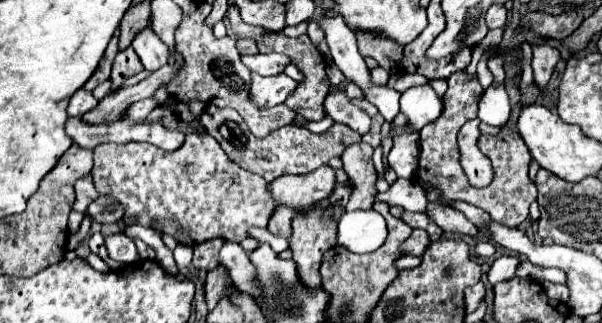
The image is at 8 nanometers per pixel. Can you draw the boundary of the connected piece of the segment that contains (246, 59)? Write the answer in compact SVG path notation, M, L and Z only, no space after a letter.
M257 53L255 57L253 55L241 55L241 61L251 69L255 67L255 73L259 73L259 75L275 75L275 73L281 73L285 69L285 65L289 63L289 57L277 55L277 53L269 53L269 55Z

